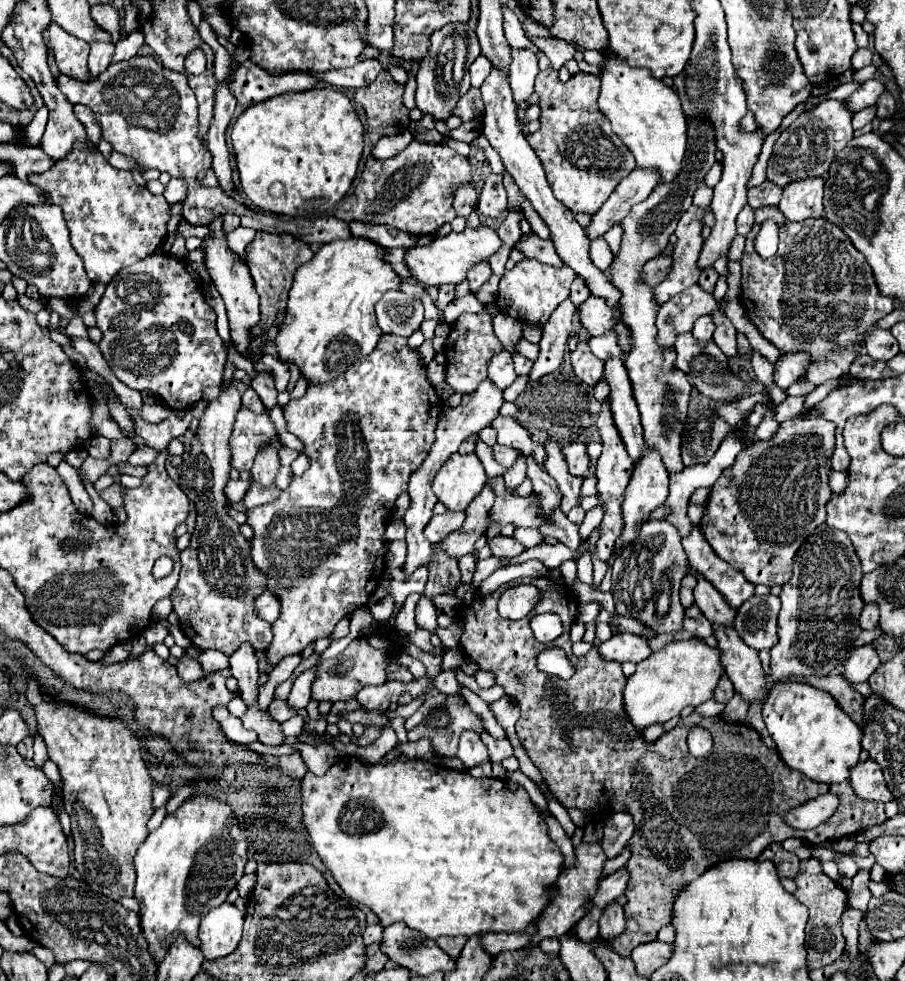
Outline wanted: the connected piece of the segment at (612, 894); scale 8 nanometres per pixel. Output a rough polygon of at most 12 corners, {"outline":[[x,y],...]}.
{"outline":[[624,868],[598,882],[592,898],[596,906],[608,906],[626,888]]}

